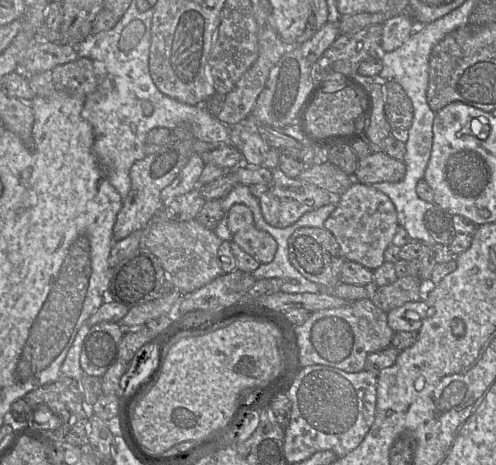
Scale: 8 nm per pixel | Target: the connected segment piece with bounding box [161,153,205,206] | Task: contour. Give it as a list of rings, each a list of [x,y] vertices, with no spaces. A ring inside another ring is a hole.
[[[192,153],[187,164],[175,180],[161,192],[163,206],[169,204],[174,198],[187,194],[199,187],[204,161],[201,155]]]

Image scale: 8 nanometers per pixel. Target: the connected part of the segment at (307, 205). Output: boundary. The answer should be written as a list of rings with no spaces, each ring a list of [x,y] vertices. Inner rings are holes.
[[[275,168],[273,181],[259,198],[265,221],[272,227],[293,225],[307,212],[330,203],[338,204],[339,195],[325,191],[298,178],[290,178],[280,168]]]

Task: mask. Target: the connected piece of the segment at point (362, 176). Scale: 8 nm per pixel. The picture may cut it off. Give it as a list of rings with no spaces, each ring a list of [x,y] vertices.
[[[382,150],[359,159],[354,180],[372,185],[377,182],[399,182],[406,172],[403,161],[385,154]]]

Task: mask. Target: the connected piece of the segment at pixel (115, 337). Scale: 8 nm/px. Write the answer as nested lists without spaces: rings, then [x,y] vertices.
[[[102,321],[93,325],[86,335],[80,366],[84,374],[102,377],[117,358],[125,329],[120,323]]]

